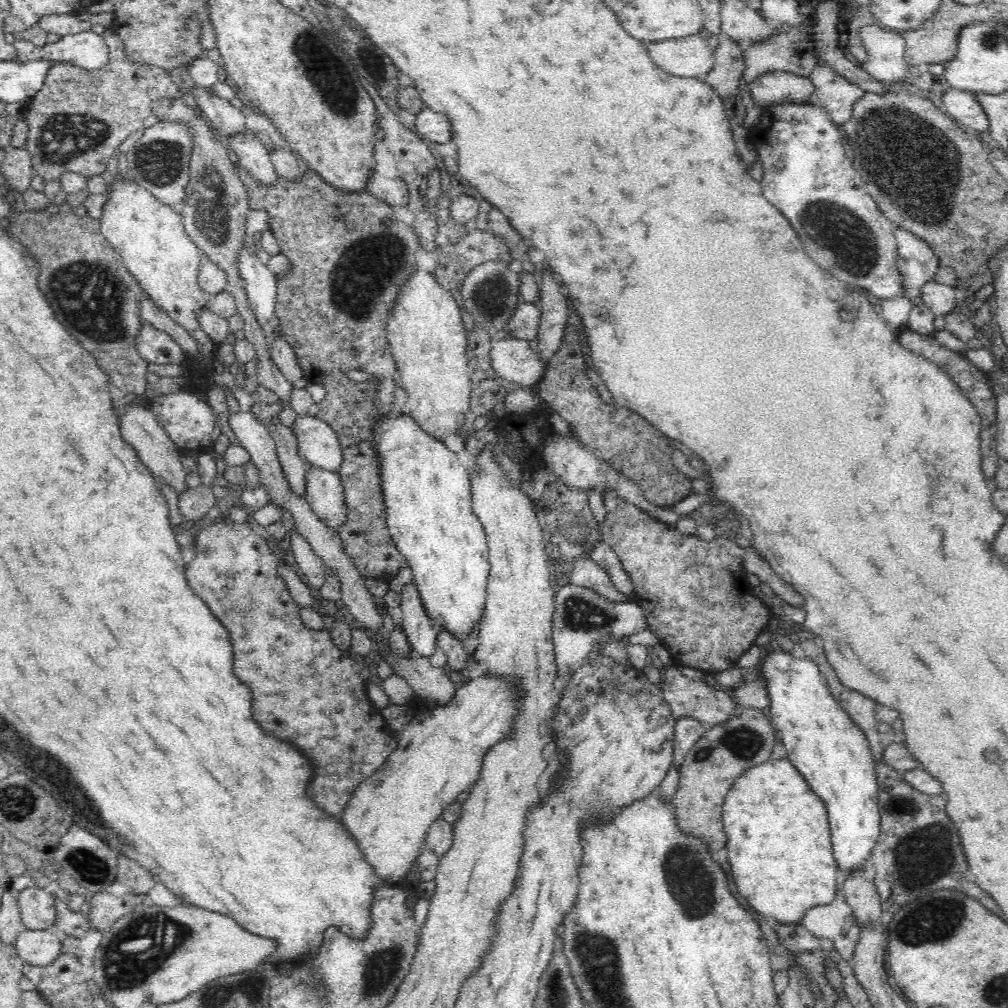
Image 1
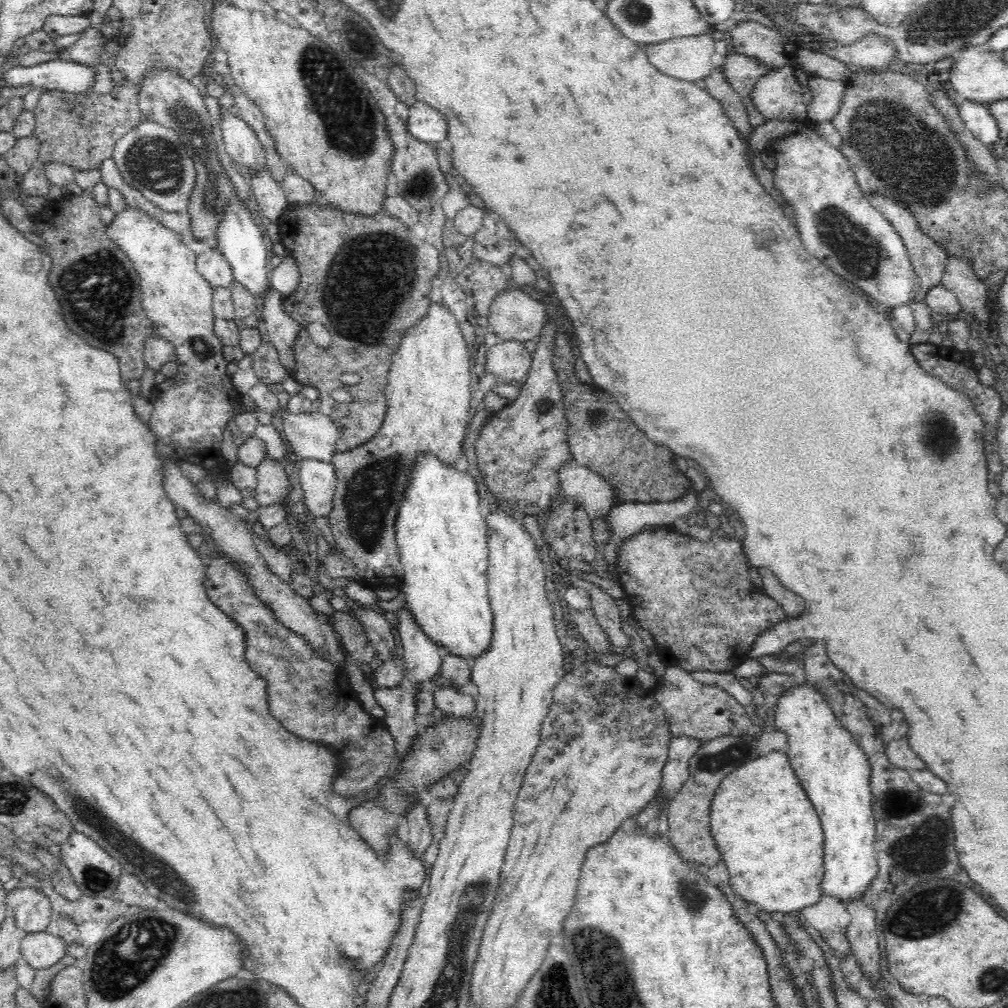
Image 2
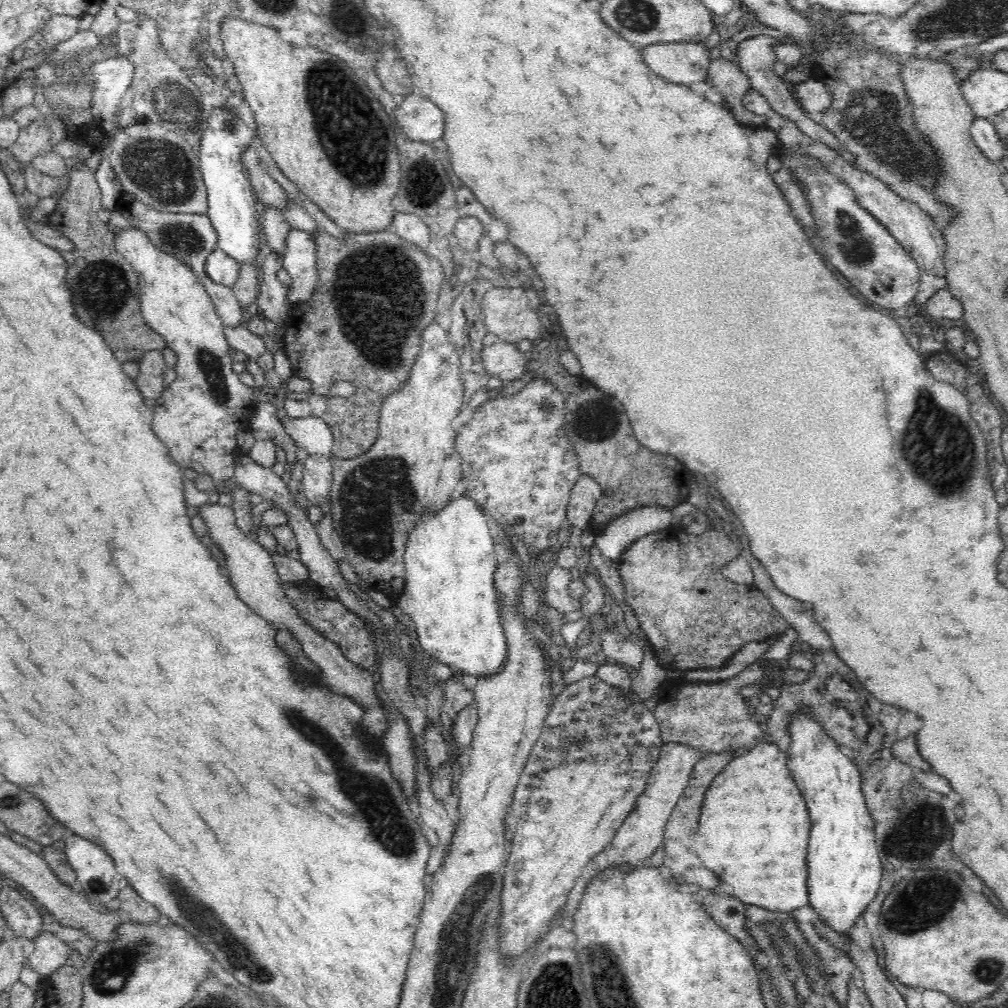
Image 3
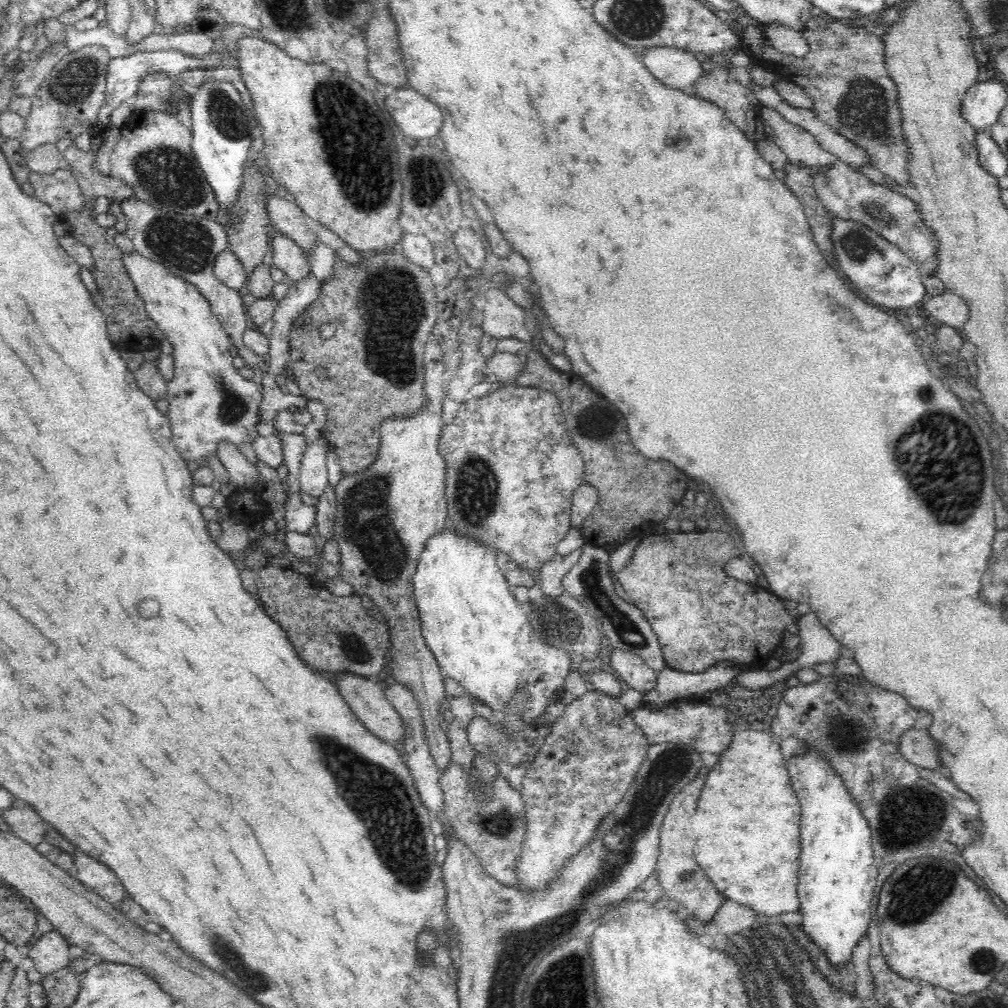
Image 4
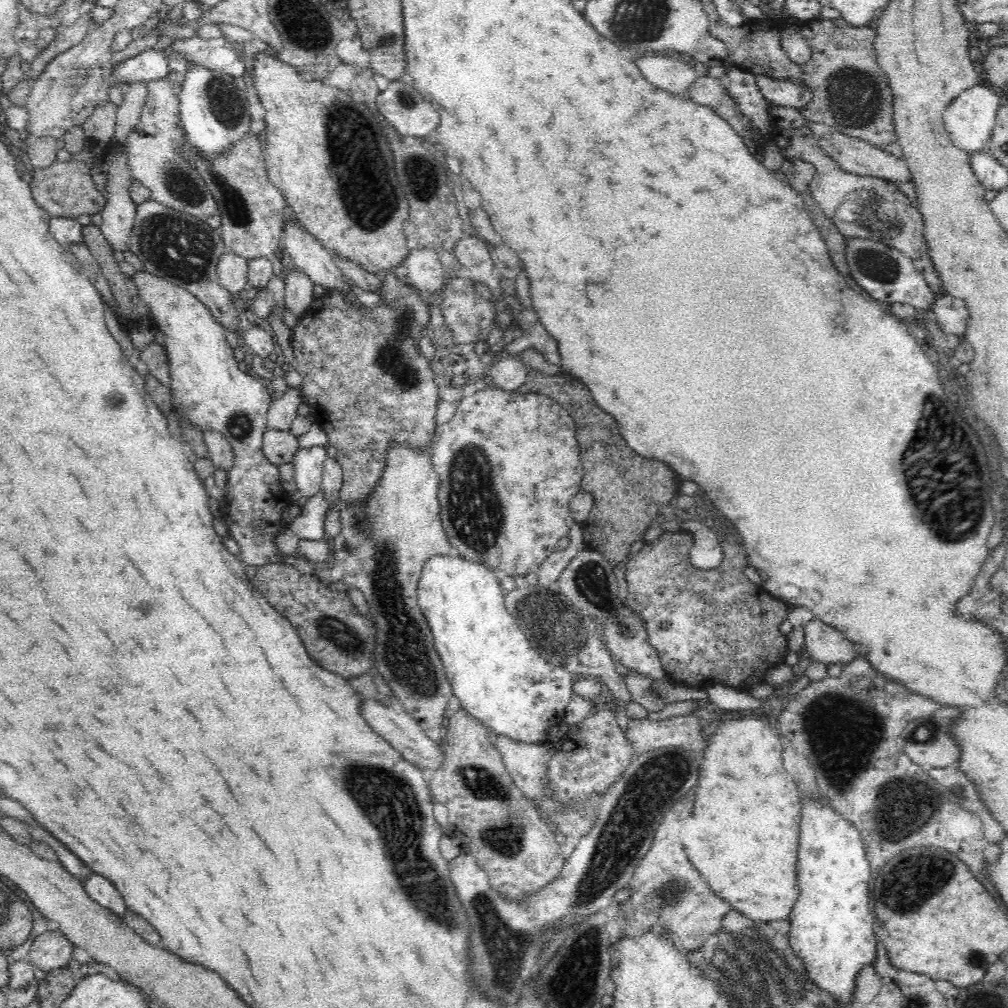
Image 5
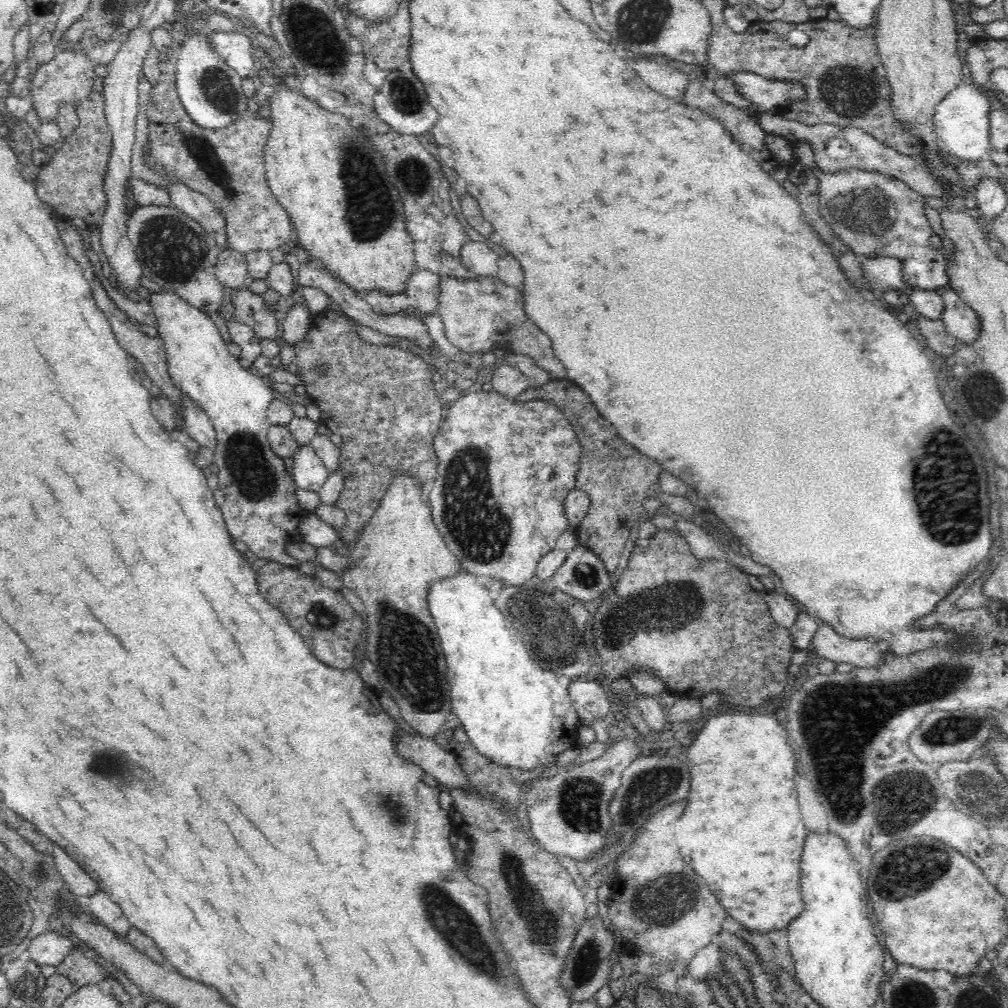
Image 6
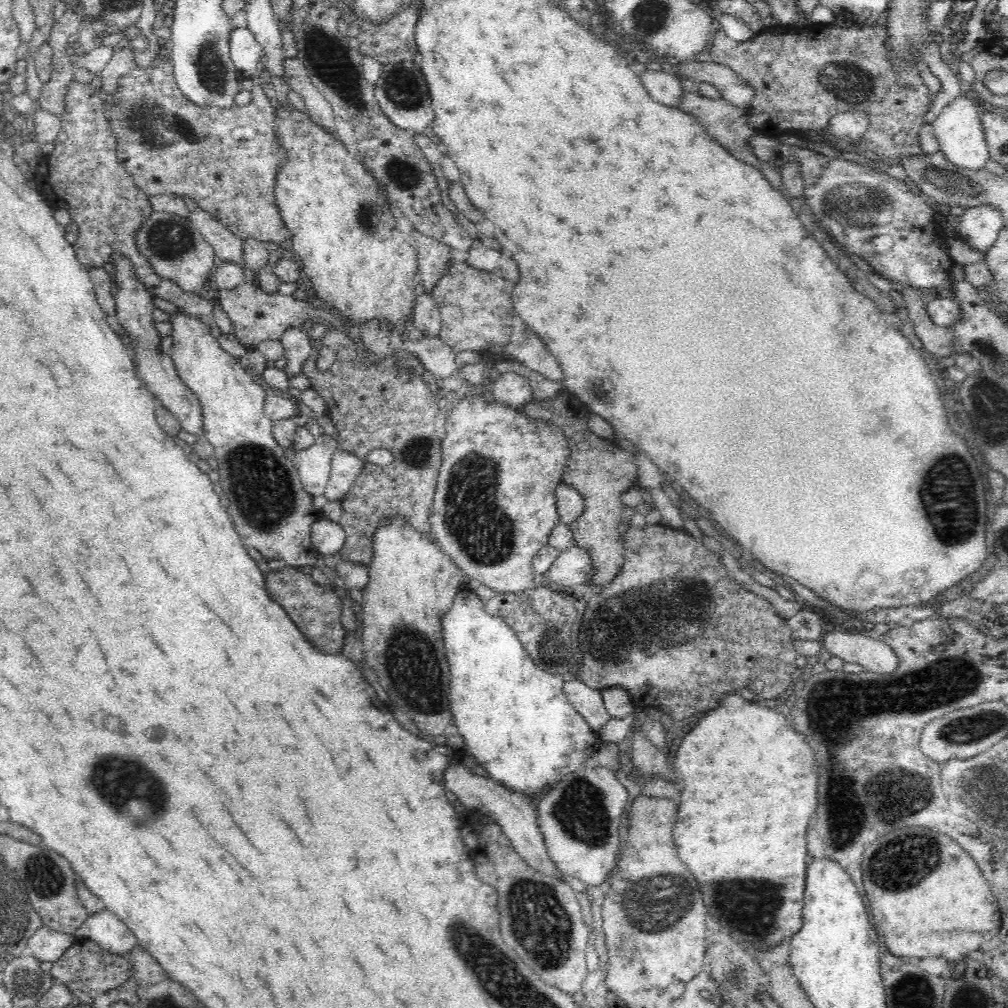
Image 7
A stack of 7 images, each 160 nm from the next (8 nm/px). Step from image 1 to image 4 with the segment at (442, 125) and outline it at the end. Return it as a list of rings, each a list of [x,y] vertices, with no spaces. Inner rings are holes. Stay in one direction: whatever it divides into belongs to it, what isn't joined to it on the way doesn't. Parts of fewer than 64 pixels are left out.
[[[398,87],[391,96],[386,97],[386,110],[394,118],[398,128],[410,138],[432,138],[440,132],[442,110],[411,87]]]

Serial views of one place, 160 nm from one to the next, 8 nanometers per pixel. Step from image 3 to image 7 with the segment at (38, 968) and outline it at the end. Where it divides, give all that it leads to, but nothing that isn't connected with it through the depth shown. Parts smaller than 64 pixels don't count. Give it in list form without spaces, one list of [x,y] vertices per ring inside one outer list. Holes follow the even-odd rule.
[[[42,925],[27,941],[26,953],[40,962],[56,962],[75,942],[71,934],[64,934]]]

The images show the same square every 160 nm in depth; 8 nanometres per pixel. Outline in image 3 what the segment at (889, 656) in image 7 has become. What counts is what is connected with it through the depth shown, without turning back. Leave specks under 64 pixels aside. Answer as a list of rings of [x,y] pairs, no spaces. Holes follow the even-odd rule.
[[[752,553],[746,554],[745,558],[753,573],[753,588],[758,588],[770,599],[777,612],[788,621],[790,627],[798,632],[802,643],[806,642],[812,648],[816,648],[818,650],[816,655],[822,650],[833,650],[834,644],[830,636],[820,628],[812,616],[812,607],[778,590],[766,569]]]

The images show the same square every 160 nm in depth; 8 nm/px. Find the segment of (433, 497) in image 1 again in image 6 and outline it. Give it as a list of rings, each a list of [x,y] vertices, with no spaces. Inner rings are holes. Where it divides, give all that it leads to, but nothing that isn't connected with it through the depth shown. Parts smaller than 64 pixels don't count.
[[[462,572],[456,578],[444,578],[430,586],[428,604],[441,639],[451,687],[453,714],[472,741],[474,748],[489,762],[513,775],[546,768],[566,750],[580,746],[580,715],[568,694],[572,677],[542,670],[528,654],[516,627],[493,605],[494,588],[478,583],[477,577]]]

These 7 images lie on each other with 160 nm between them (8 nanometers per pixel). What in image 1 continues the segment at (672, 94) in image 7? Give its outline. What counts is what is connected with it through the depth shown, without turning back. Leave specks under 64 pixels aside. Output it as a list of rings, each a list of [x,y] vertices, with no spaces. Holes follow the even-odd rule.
[[[699,34],[645,43],[650,59],[672,76],[698,78],[714,66],[714,54],[708,38]]]

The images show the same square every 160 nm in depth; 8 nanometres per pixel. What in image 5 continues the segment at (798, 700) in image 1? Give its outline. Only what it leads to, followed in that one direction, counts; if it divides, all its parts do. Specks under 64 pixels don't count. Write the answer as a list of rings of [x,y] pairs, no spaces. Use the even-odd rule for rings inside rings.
[[[825,801],[824,806],[819,806],[817,802],[816,804],[806,802],[804,810],[802,810],[802,834],[800,834],[800,852],[798,852],[797,882],[800,894],[798,902],[796,902],[796,906],[794,906],[788,918],[790,930],[787,934],[787,939],[794,954],[802,961],[805,968],[805,975],[814,984],[814,987],[826,992],[834,1001],[838,1002],[838,1005],[843,1005],[844,1007],[850,1007],[856,1001],[857,979],[860,970],[864,970],[868,966],[873,966],[876,961],[878,936],[875,930],[875,920],[870,914],[870,888],[868,888],[868,880],[870,880],[870,867],[858,830],[847,820],[844,820],[837,812],[834,812]]]

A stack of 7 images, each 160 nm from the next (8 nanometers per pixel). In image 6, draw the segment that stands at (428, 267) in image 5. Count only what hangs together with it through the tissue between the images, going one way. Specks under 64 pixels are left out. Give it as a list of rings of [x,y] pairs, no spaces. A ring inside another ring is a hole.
[[[414,268],[405,293],[416,300],[414,311],[418,316],[426,318],[439,310],[439,284],[441,281],[442,278],[435,271]]]

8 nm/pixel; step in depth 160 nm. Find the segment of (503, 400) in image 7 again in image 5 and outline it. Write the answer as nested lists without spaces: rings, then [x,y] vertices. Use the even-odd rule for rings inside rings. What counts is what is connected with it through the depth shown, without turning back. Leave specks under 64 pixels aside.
[[[517,356],[489,360],[486,373],[492,378],[492,386],[506,392],[518,390],[527,380],[528,370]]]

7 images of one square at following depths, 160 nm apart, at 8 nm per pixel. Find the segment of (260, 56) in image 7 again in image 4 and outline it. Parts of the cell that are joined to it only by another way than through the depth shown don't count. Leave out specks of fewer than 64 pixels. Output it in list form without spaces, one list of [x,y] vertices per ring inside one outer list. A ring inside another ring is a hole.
[[[217,44],[217,48],[213,49],[212,52],[208,52],[208,54],[204,54],[204,56],[191,56],[176,48],[164,48],[164,50],[156,50],[156,52],[138,52],[124,58],[113,58],[108,64],[106,100],[102,110],[100,110],[100,114],[98,114],[98,121],[95,123],[96,130],[106,136],[109,127],[112,126],[110,123],[112,112],[116,108],[122,107],[124,102],[132,101],[142,82],[147,78],[146,76],[163,74],[169,77],[174,76],[174,74],[180,74],[183,70],[196,68],[207,70],[210,73],[212,70],[222,67],[222,62],[228,55],[229,52]]]

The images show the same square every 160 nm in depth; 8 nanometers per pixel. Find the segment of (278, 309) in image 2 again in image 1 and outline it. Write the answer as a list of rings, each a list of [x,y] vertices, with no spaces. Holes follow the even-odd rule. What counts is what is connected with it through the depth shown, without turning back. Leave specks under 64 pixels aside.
[[[284,331],[278,332],[271,344],[272,359],[282,369],[284,377],[290,381],[294,389],[302,389],[307,385],[301,366],[299,365],[294,345],[286,339]]]

